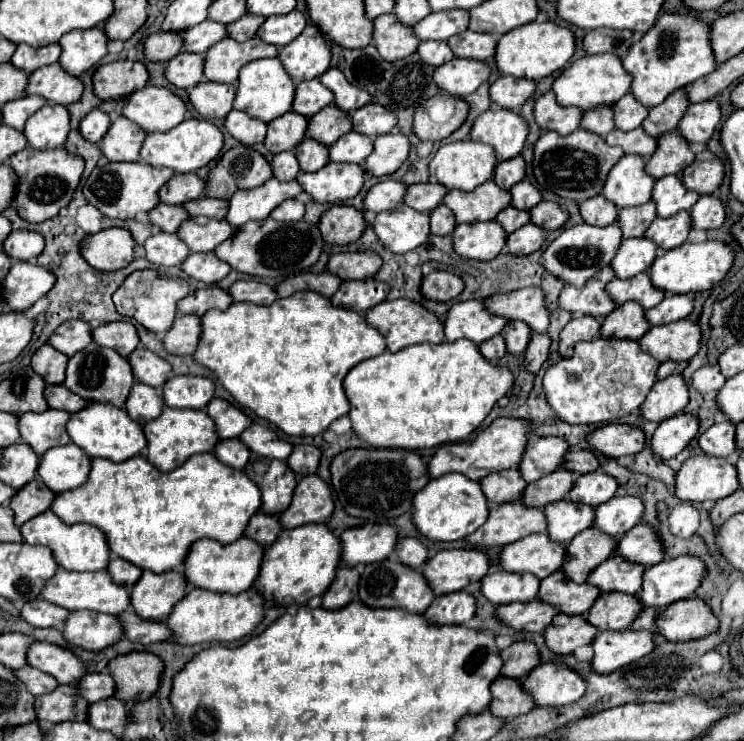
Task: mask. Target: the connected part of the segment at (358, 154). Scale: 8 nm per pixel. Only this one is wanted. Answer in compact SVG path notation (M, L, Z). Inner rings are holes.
M349 132L343 134L335 144L329 146L329 162L347 162L347 164L363 164L363 160L373 152L371 138Z

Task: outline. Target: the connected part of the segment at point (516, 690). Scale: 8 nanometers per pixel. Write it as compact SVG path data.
M499 676L491 684L491 704L487 710L499 718L499 720L511 720L521 714L527 714L535 704L531 704L531 698L519 688L517 680Z

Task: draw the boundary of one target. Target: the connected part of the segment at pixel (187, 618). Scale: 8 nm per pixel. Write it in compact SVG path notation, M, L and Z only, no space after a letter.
M193 588L173 606L171 616L167 616L165 624L171 630L173 644L199 644L199 642L233 642L249 634L259 620L263 618L263 598L253 590L245 590L235 596L219 596L217 592L207 592L201 588Z

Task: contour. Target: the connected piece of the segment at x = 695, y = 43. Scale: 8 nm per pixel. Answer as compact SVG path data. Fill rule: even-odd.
M663 14L623 58L623 68L633 76L631 94L647 108L661 104L667 94L707 76L715 66L717 64L709 48L709 24L691 14Z

